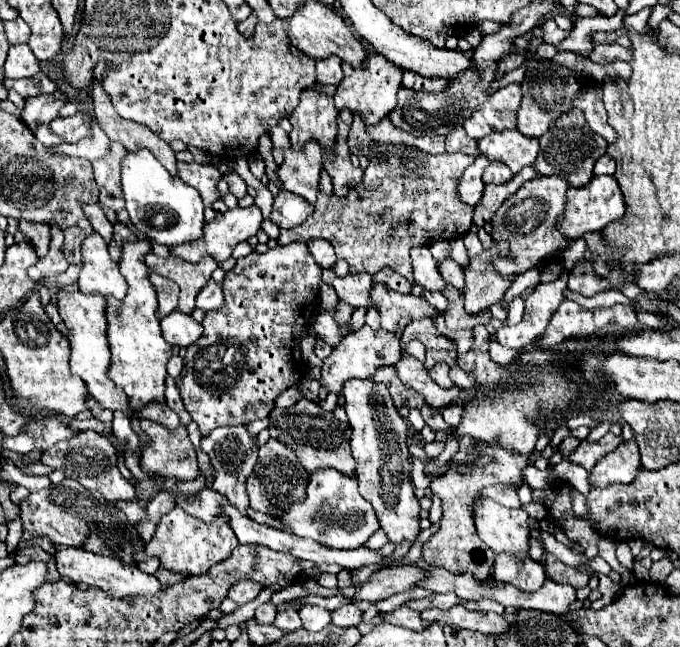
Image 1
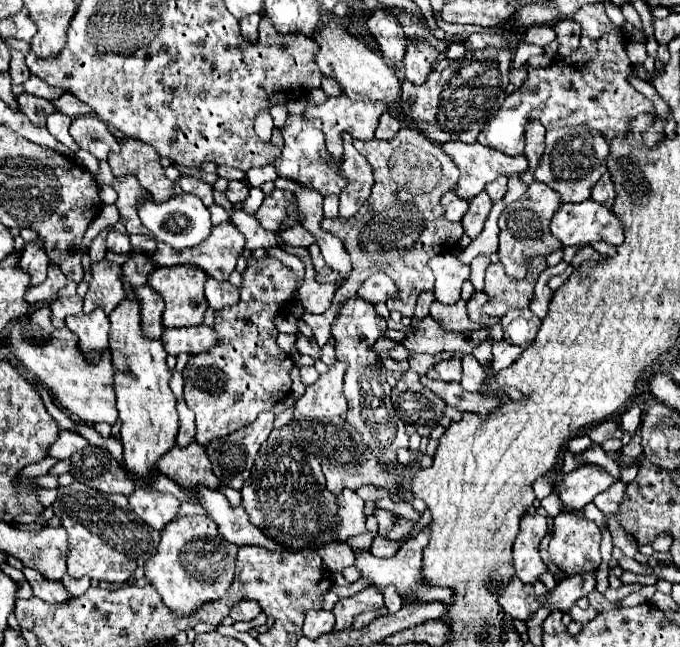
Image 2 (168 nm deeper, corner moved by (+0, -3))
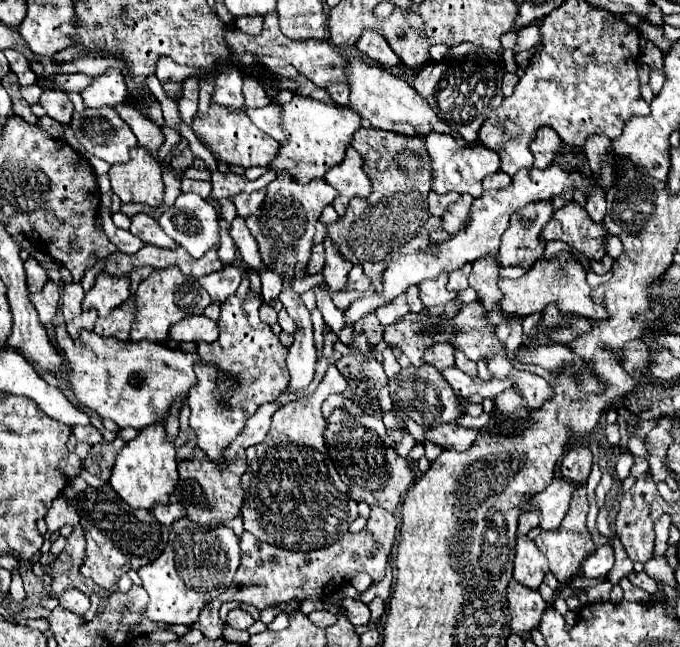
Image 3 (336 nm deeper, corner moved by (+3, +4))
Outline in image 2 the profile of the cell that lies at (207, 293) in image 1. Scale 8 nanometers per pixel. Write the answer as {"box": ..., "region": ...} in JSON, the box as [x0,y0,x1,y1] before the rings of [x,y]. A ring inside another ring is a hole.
{"box":[204,279,240,311],"region":[[[206,279],[204,289],[206,289],[208,305],[210,305],[212,309],[216,309],[216,311],[222,309],[222,307],[228,307],[228,305],[234,305],[234,303],[238,303],[238,299],[240,299],[238,287],[234,287],[230,281]]]}

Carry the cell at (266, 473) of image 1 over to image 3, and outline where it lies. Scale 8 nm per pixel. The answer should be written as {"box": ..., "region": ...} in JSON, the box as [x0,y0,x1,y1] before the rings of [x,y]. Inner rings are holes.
{"box":[241,364,359,550],"region":[[[331,364],[315,394],[281,406],[271,416],[267,438],[247,448],[247,470],[241,476],[245,490],[241,516],[245,530],[259,540],[287,550],[317,550],[337,542],[359,516],[357,502],[349,498],[347,486],[339,480],[323,440],[327,420],[321,414],[321,404],[329,394],[345,390],[347,380]]]}

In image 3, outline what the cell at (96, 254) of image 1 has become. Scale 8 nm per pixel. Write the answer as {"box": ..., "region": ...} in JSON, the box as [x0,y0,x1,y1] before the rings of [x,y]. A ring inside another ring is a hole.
{"box":[83,270,131,318],"region":[[[101,270],[95,278],[95,286],[83,298],[83,310],[95,308],[97,314],[103,318],[111,312],[111,308],[117,308],[121,302],[125,302],[127,296],[131,296],[129,278],[107,276],[107,272]]]}

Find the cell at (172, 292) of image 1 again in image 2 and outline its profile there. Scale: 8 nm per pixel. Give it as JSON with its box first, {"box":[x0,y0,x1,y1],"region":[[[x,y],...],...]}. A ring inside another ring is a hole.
{"box":[134,285,164,339],"region":[[[148,285],[134,289],[136,299],[140,301],[140,325],[142,335],[148,339],[160,339],[164,327],[162,327],[162,299],[150,291]]]}

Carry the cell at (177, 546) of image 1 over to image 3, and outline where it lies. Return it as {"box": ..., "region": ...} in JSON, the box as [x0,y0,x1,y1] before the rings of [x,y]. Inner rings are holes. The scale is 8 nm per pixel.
{"box":[139,518,239,624],"region":[[[187,518],[177,520],[171,526],[167,548],[157,560],[139,568],[143,588],[149,594],[149,606],[145,616],[155,622],[167,624],[193,624],[199,612],[219,594],[223,594],[239,568],[239,542],[231,528],[207,528]]]}

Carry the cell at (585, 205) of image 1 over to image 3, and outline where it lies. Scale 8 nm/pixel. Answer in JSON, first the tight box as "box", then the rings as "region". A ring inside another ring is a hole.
{"box":[543,202,607,260],"region":[[[569,202],[555,210],[549,224],[543,228],[543,240],[563,240],[583,252],[587,258],[601,260],[607,254],[607,230],[595,224],[579,202]]]}

